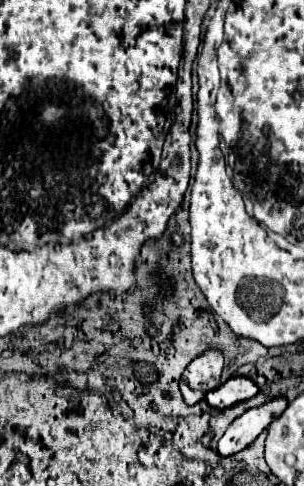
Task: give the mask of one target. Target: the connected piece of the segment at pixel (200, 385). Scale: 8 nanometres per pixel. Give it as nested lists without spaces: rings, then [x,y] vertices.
[[[215,349],[193,359],[179,381],[179,389],[183,393],[185,403],[195,405],[201,399],[205,399],[205,395],[211,389],[219,387],[221,371],[223,371],[223,353]]]

